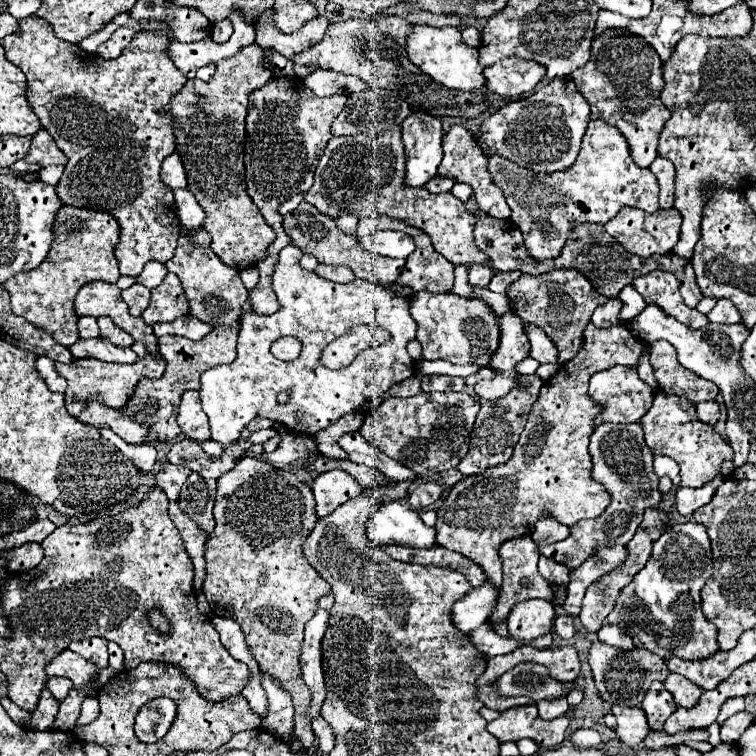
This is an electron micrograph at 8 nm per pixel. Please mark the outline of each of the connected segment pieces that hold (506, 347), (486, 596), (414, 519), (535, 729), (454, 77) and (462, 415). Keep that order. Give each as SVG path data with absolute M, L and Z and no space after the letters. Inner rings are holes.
M507 311L499 317L501 325L501 343L499 349L493 353L489 367L497 373L493 379L483 379L475 385L475 393L481 399L495 401L507 395L517 383L517 363L529 357L529 339L523 333L521 319L513 311Z
M489 581L483 583L481 587L473 589L469 595L465 595L463 599L459 599L453 607L453 623L461 629L471 633L473 629L477 629L479 625L483 625L489 617L491 611L495 609L499 591L495 585L491 585Z
M393 501L389 505L381 505L367 521L367 533L369 539L375 545L409 545L409 547L423 547L431 549L435 547L435 529L427 527L421 519L419 513L409 509L405 501Z
M523 705L523 707L513 707L513 709L507 709L503 711L495 721L491 721L487 725L487 731L497 737L499 741L519 741L519 739L533 739L541 749L555 749L563 743L563 733L565 729L569 727L569 721L573 717L573 709L563 715L563 717L557 717L553 721L545 721L545 719L539 719L539 713L537 713L537 705Z
M413 25L407 35L407 57L415 63L423 73L431 75L435 81L449 89L459 91L487 91L487 81L483 75L483 65L479 63L479 49L469 47L461 41L461 33L457 27L431 27L431 25Z
M419 393L413 397L387 397L371 411L359 433L379 451L427 479L439 471L457 467L467 455L469 433L479 413L479 401L467 393Z

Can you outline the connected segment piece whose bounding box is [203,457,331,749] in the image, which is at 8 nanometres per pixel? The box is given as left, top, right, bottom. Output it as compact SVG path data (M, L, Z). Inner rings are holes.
M243 457L227 475L217 479L217 499L213 515L217 525L205 543L207 577L203 581L203 593L215 615L235 619L241 625L261 671L271 675L293 697L293 733L301 741L303 749L311 749L315 743L315 735L311 729L311 719L305 711L311 699L311 691L301 681L297 657L305 623L315 615L319 599L331 593L331 585L323 581L313 567L309 567L307 559L301 553L303 537L309 535L309 531L317 523L311 487L307 483L301 483L291 471L277 469L253 457Z

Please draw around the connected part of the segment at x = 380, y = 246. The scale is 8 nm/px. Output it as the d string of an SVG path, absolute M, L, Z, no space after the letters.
M375 231L367 237L361 237L359 243L367 251L383 257L407 259L413 253L413 241L409 239L409 235L403 235L401 231Z

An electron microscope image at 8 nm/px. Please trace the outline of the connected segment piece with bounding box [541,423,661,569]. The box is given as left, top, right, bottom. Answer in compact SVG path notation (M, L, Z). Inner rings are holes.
M637 423L599 425L591 435L589 453L593 463L591 477L607 489L607 493L611 495L611 503L597 519L575 523L565 541L541 547L541 553L547 553L555 561L565 563L571 569L579 567L579 563L583 563L583 559L587 559L587 555L591 555L591 551L599 547L599 543L627 545L643 519L643 511L647 507L657 507L661 501L661 493L657 489L659 477L653 471L653 453L647 447L643 439L643 429Z

